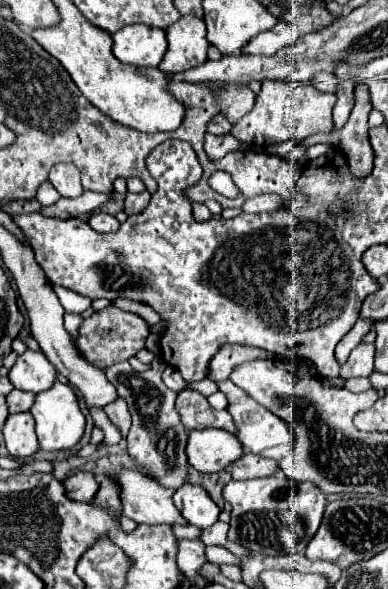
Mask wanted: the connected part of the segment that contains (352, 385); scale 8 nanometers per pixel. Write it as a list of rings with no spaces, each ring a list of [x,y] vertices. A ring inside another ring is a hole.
[[[358,377],[358,379],[346,379],[344,387],[348,387],[348,389],[350,389],[350,391],[354,391],[354,393],[360,393],[360,391],[370,389],[372,385],[370,385],[368,377]]]

